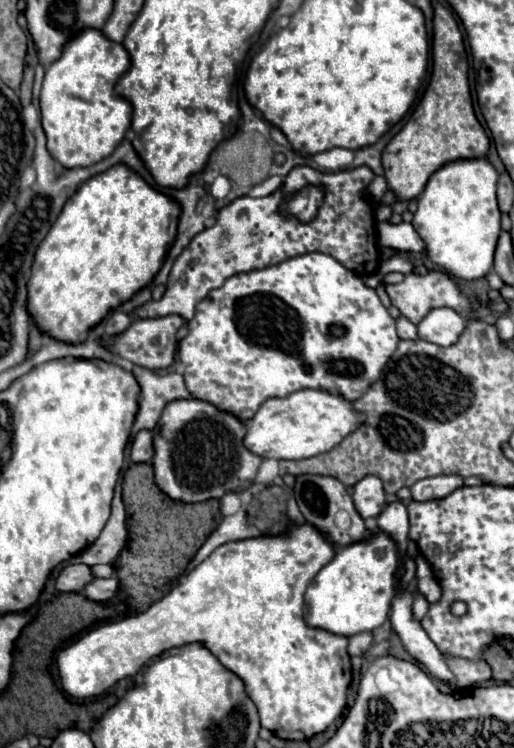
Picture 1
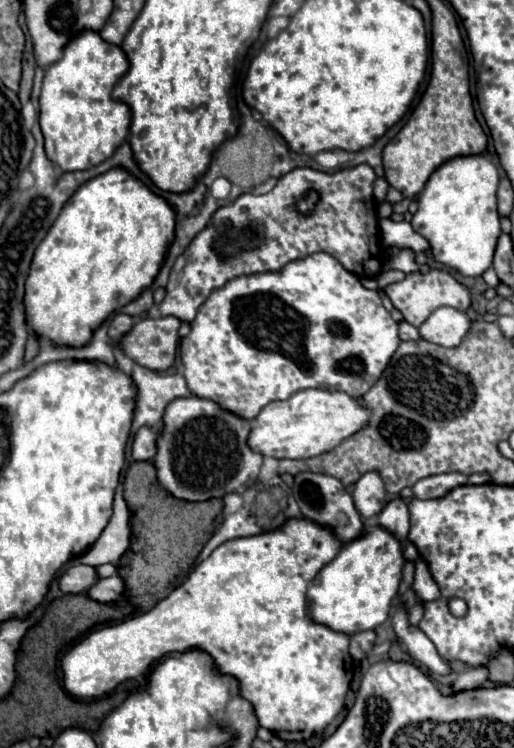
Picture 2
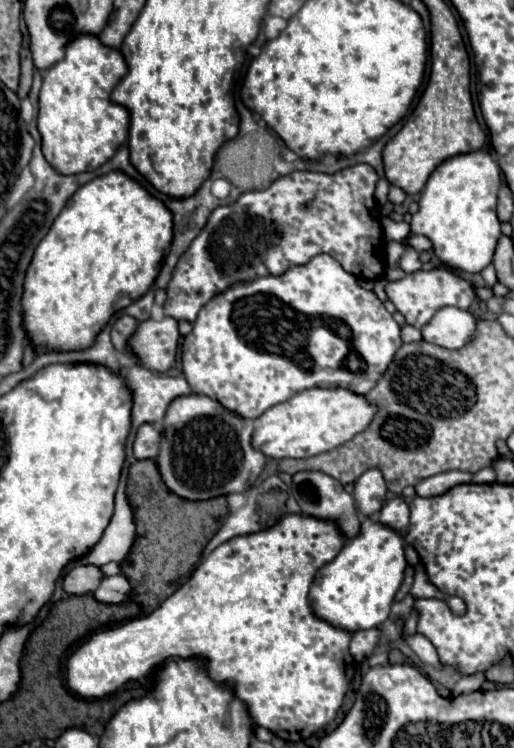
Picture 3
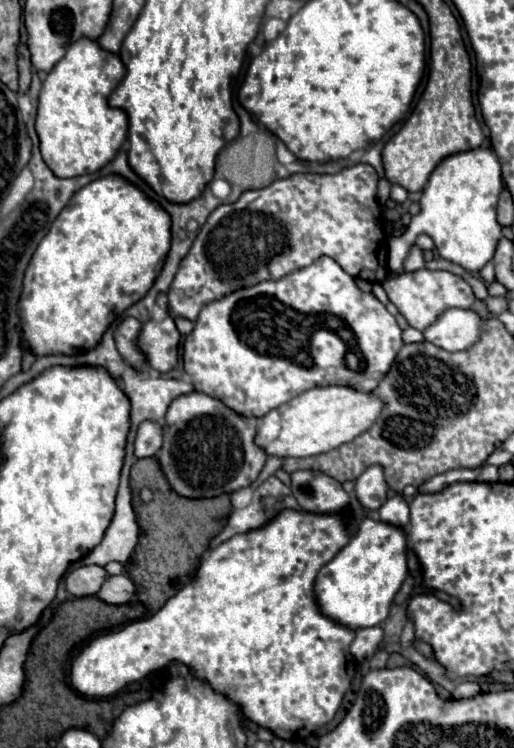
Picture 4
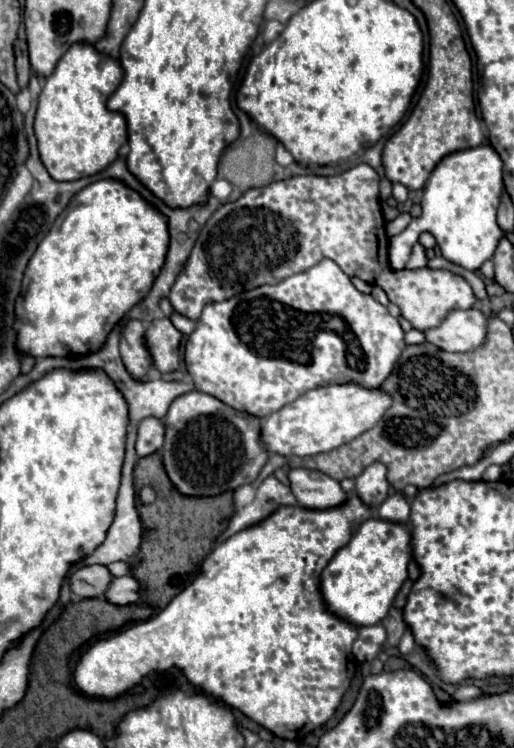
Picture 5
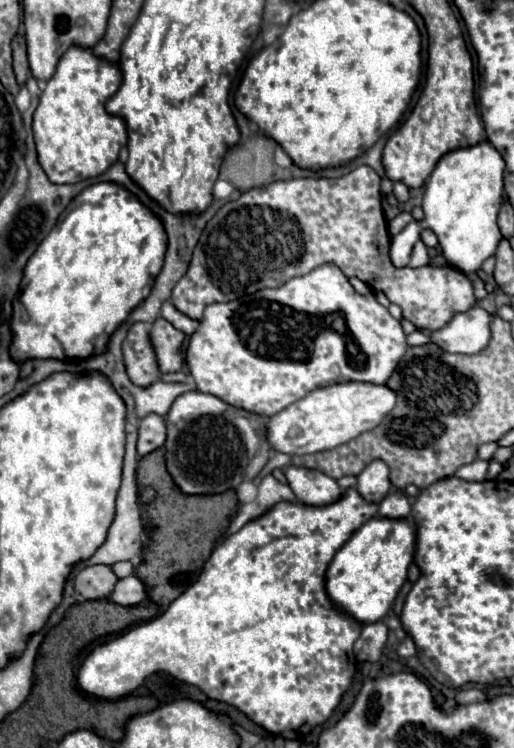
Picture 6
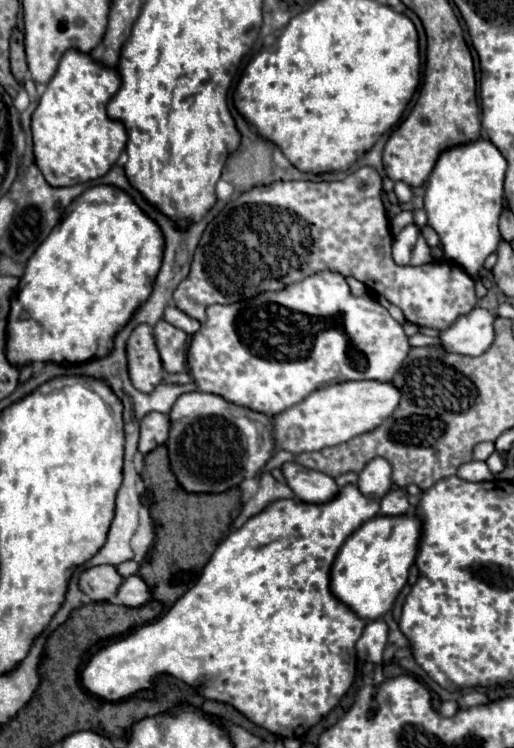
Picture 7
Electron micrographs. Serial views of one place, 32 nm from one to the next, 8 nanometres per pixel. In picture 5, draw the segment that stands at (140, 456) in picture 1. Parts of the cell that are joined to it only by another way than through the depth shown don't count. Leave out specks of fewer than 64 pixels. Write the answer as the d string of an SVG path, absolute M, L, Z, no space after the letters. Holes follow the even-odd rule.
M144 418L138 426L138 440L136 440L136 454L148 456L160 450L164 444L164 422L158 418Z

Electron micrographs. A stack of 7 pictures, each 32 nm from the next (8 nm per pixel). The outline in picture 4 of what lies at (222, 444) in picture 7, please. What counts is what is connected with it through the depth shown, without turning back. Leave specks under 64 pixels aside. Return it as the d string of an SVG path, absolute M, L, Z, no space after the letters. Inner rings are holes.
M190 392L178 396L164 418L164 444L158 454L164 474L172 488L186 498L212 498L250 486L268 454L254 442L256 418L234 414L220 400Z

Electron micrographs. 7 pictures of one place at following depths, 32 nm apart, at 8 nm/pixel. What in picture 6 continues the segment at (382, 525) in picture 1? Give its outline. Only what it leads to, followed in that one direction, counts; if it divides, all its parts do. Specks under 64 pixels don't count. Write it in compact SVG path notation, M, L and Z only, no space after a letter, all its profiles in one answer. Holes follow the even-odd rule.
M402 490L390 492L382 502L380 502L380 516L384 518L406 518L410 514L410 504L408 498Z

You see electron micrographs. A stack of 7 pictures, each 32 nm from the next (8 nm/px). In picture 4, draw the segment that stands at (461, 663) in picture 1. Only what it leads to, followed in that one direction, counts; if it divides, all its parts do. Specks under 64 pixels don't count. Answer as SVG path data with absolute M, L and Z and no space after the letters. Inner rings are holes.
M460 682L452 694L452 698L460 700L460 698L472 698L480 692L480 686L476 682Z

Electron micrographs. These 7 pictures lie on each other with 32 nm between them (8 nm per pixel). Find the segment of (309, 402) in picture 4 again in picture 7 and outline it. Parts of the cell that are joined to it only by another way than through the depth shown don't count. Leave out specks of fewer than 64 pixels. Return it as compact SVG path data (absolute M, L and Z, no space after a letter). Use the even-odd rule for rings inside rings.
M358 380L342 382L320 388L312 392L304 402L280 412L274 416L274 440L280 448L300 454L314 452L326 446L336 446L348 442L364 432L376 430L400 404L400 388L392 382L378 380Z

